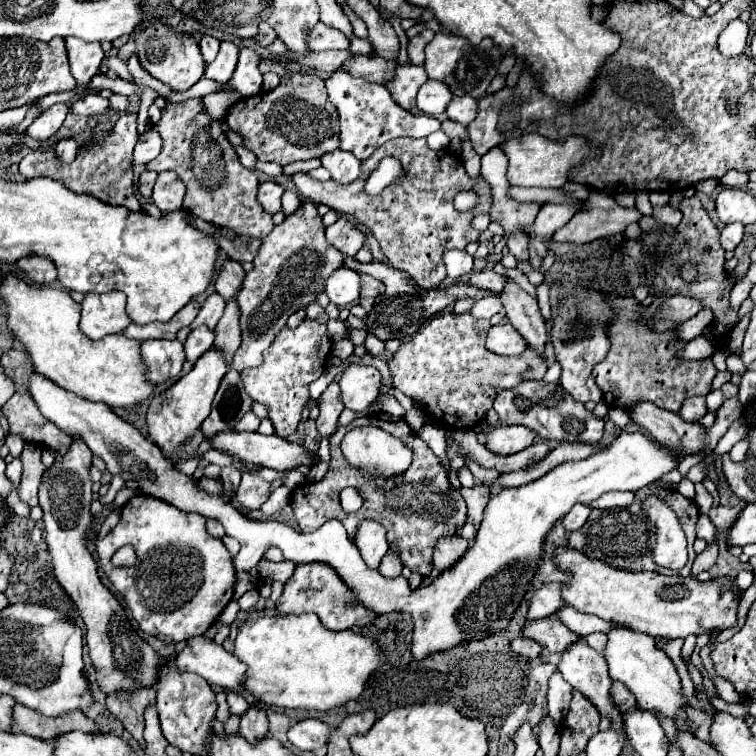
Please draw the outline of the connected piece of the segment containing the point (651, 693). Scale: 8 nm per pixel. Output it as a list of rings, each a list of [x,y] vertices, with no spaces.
[[[614,627],[606,633],[608,641],[604,647],[604,657],[608,661],[610,677],[614,681],[622,681],[636,697],[638,707],[646,711],[654,711],[660,717],[668,717],[676,723],[678,731],[694,733],[694,729],[688,723],[688,715],[684,713],[684,707],[688,705],[688,699],[682,693],[680,677],[676,673],[676,667],[672,659],[656,647],[656,641],[648,637],[646,633],[636,633],[628,627]]]

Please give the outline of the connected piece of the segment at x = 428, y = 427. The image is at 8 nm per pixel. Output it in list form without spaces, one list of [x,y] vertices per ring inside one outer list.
[[[424,424],[423,427],[417,431],[417,435],[427,443],[435,455],[442,461],[442,465],[446,472],[450,473],[450,462],[446,459],[446,440],[444,429],[431,424]]]

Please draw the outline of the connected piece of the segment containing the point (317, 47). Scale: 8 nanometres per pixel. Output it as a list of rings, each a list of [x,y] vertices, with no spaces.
[[[316,23],[314,29],[308,33],[308,47],[312,51],[326,51],[326,49],[348,49],[350,41],[338,31],[328,25]]]

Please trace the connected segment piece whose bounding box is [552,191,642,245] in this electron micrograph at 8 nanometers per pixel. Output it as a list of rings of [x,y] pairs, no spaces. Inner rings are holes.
[[[592,191],[584,201],[584,207],[554,233],[558,243],[590,243],[600,237],[610,237],[624,233],[626,225],[638,223],[642,213],[634,209],[620,207],[608,193]]]

